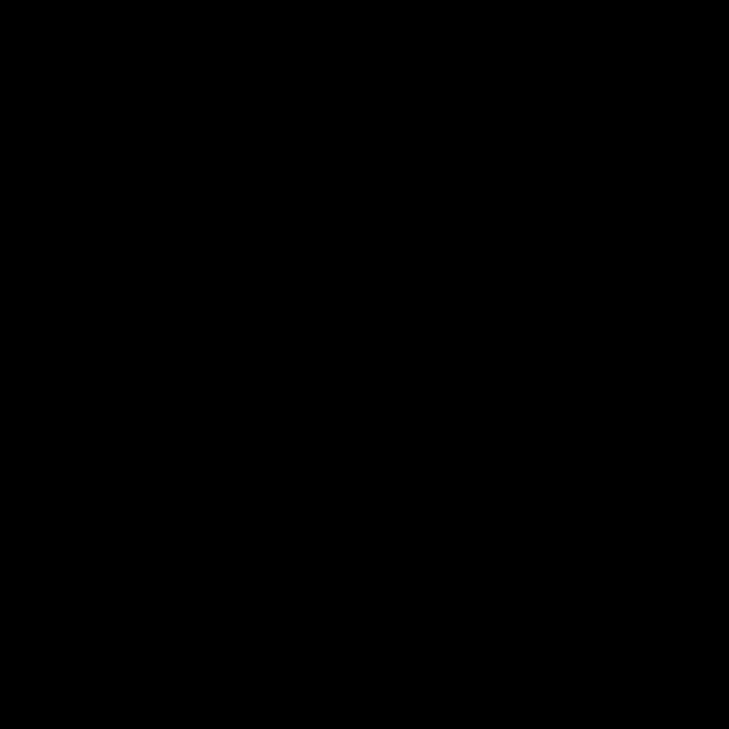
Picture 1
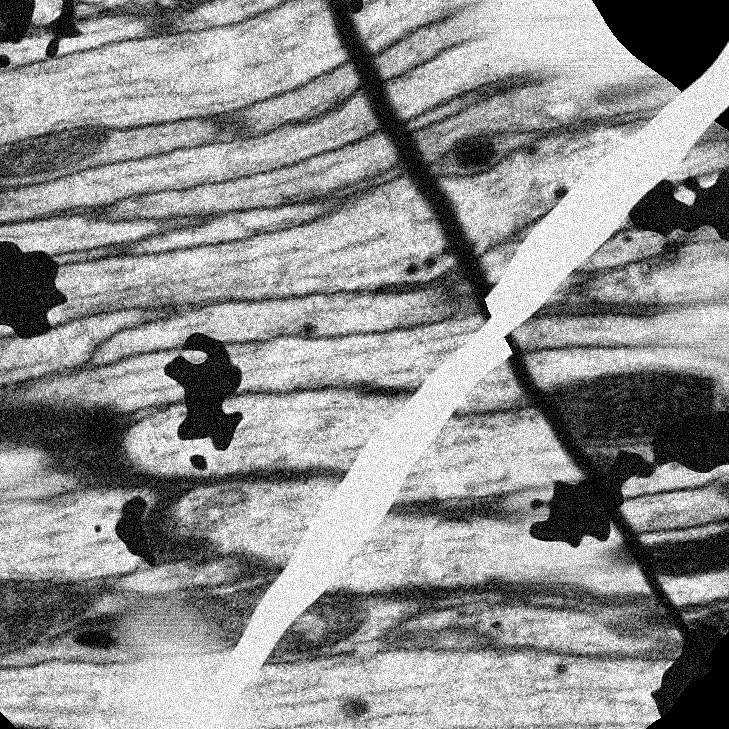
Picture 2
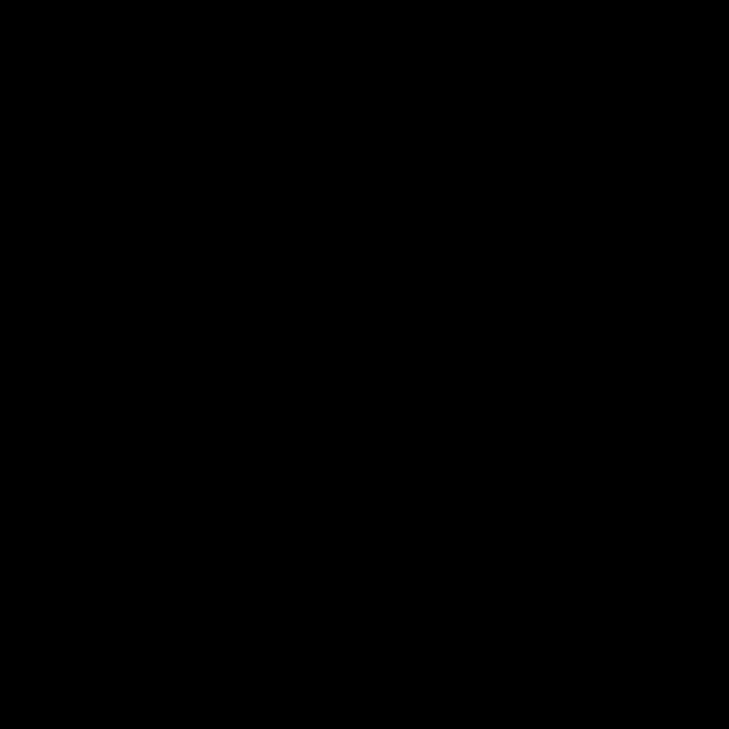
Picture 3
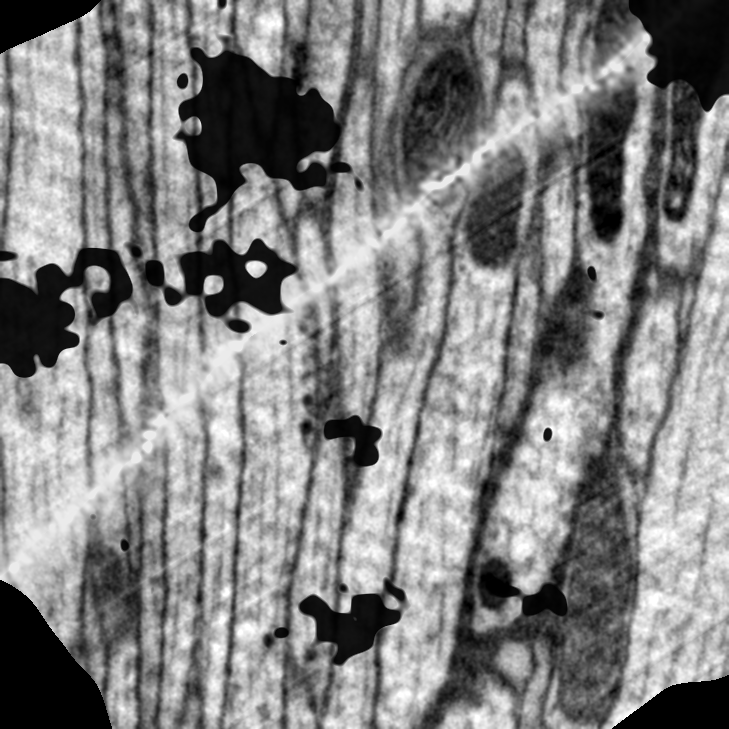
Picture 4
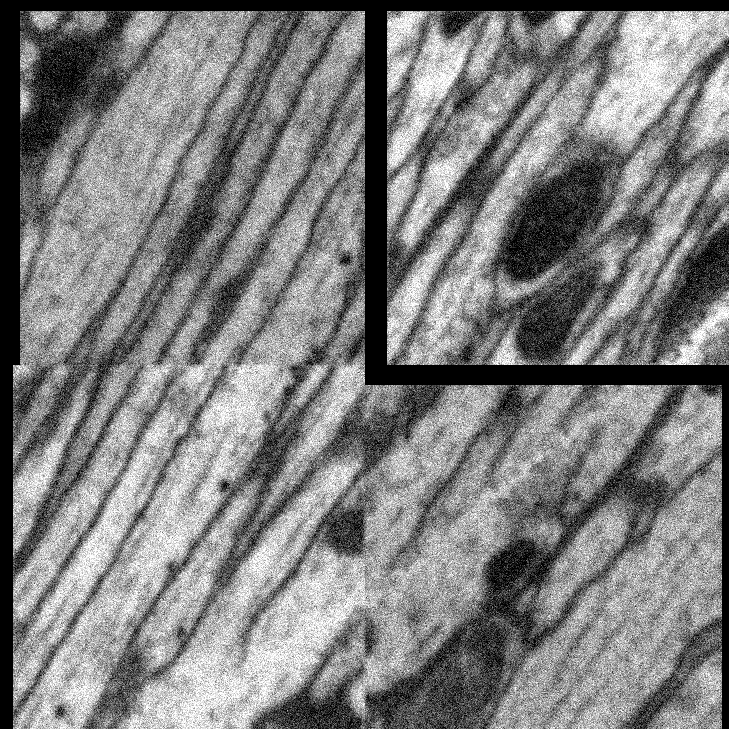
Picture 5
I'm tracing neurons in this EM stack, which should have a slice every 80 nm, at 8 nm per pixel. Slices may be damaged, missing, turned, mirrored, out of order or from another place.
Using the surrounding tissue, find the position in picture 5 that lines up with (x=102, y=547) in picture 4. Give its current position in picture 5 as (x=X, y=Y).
(x=44, y=410)

